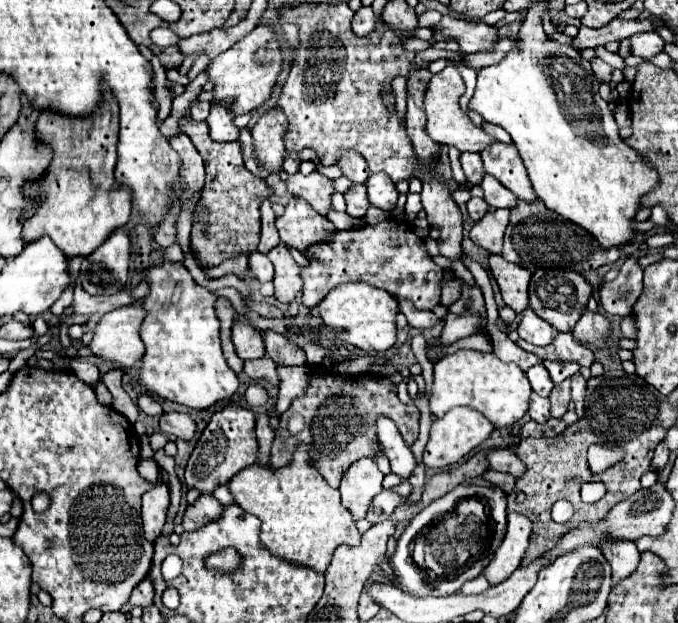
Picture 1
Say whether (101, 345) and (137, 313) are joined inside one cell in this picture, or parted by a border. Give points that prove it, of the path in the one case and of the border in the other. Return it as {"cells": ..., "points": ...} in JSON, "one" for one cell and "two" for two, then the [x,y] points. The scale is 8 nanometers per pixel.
{"cells":"one","points":[[123,327]]}

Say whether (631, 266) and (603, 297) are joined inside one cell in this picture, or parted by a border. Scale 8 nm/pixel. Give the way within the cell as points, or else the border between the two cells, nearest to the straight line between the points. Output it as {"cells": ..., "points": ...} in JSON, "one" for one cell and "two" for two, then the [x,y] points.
{"cells":"one","points":[[633,279]]}

